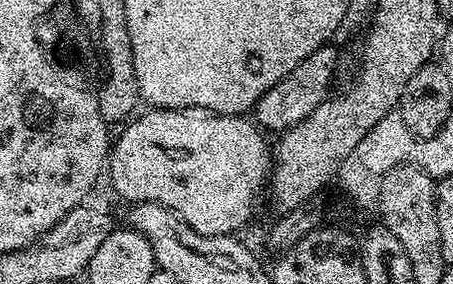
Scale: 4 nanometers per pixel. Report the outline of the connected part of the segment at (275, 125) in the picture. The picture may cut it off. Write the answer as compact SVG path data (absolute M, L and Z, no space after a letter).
M334 43L321 45L316 51L312 51L312 55L308 55L308 59L304 59L304 63L296 67L296 71L280 79L276 87L272 87L258 100L252 110L257 124L266 131L281 131L291 129L296 123L308 119L308 115L312 115L312 111L316 111L316 107L320 107L320 103L324 103L331 96L330 84L334 81L334 72L337 69L338 49Z

